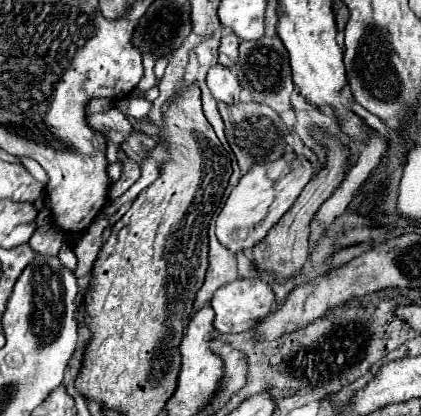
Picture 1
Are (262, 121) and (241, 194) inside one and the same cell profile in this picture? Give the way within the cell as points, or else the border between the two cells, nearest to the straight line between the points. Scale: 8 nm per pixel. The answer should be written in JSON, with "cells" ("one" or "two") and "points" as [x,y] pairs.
{"cells":"two","points":[[243,174],[248,173],[255,164],[271,163],[280,159],[288,151]]}

